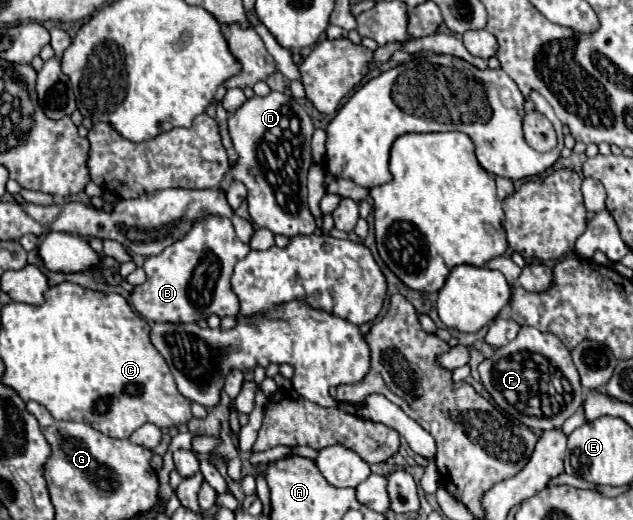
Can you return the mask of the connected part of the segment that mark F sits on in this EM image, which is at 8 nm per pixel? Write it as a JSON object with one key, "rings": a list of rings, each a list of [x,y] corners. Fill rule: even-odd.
{"rings":[[[520,327],[514,341],[494,351],[490,359],[484,359],[478,367],[482,385],[492,395],[496,405],[500,405],[508,415],[518,419],[520,423],[528,425],[530,429],[556,429],[562,427],[562,423],[576,413],[576,409],[582,405],[582,389],[580,389],[580,377],[576,373],[576,367],[572,363],[572,357],[566,349],[566,345],[552,333],[542,333],[534,327]]]}

